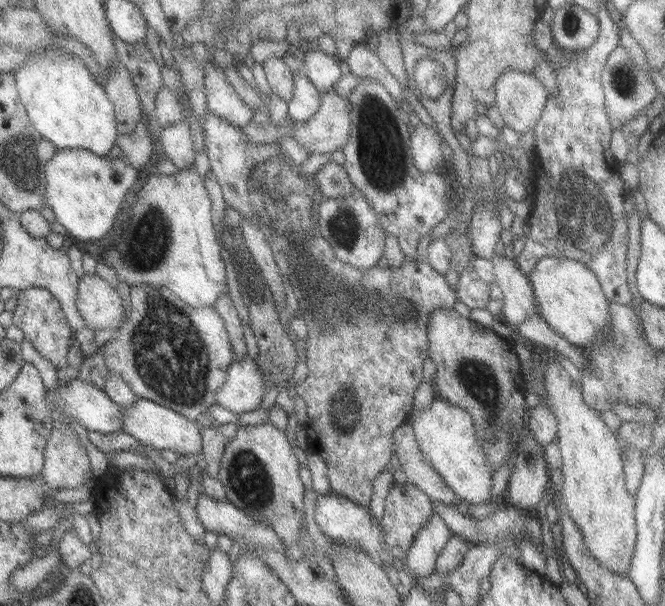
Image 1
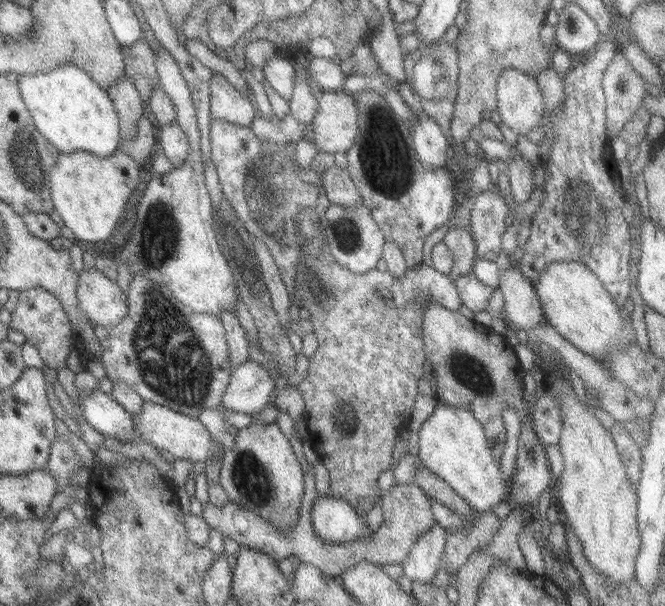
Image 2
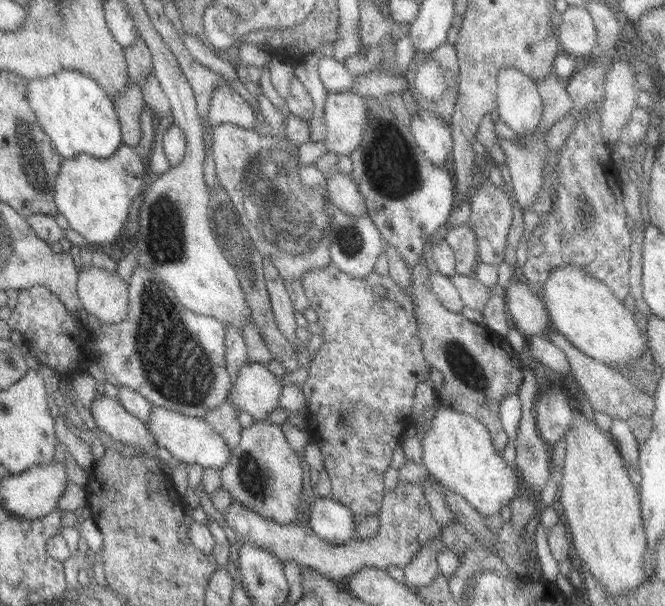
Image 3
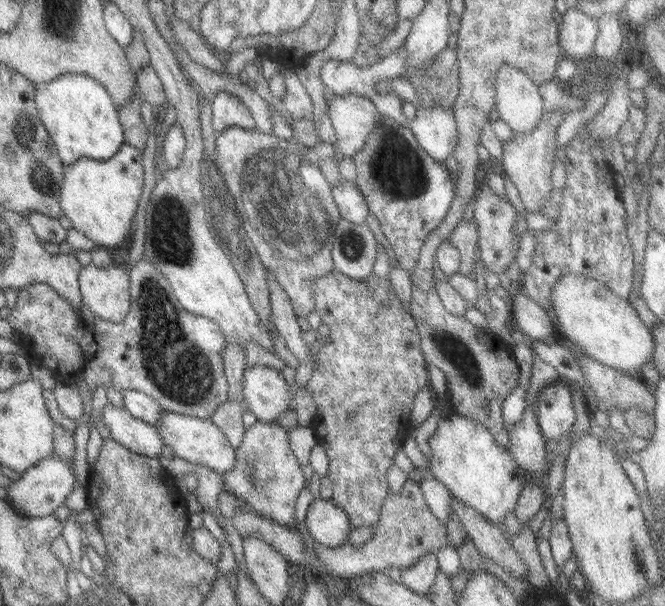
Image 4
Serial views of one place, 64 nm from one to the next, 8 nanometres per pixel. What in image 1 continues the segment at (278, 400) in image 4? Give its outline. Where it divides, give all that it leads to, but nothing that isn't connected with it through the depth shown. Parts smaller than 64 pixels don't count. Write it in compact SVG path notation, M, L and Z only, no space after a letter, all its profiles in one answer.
M245 356L241 362L231 364L225 372L225 382L219 392L215 392L215 404L239 416L259 410L265 394L261 370L249 356Z

